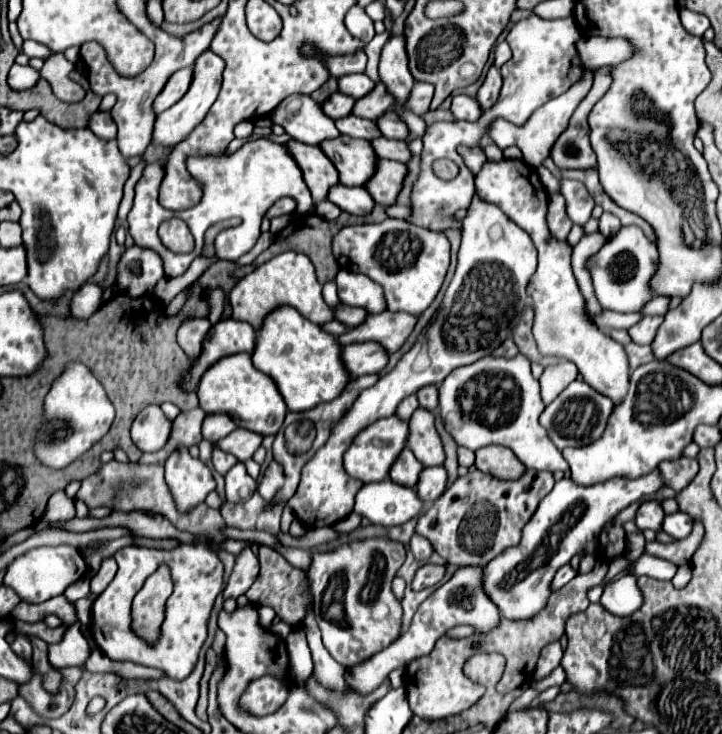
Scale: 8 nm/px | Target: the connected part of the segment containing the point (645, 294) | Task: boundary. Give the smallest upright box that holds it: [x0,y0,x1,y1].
[588,227,658,313]

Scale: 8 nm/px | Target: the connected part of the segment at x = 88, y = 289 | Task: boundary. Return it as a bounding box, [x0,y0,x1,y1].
[70,283,102,319]

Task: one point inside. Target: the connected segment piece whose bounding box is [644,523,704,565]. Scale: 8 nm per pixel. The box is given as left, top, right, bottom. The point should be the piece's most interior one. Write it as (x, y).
(682, 551)

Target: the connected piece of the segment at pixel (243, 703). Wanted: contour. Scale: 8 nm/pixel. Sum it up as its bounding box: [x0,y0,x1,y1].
[238,677,288,717]

